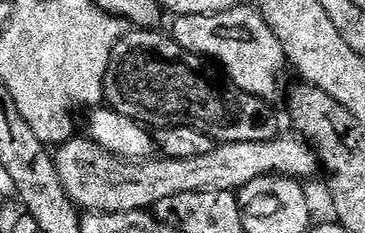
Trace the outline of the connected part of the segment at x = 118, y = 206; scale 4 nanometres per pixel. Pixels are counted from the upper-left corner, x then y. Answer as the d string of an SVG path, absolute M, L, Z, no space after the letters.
M280 134L265 142L216 143L209 154L201 158L168 160L152 158L142 162L122 160L109 154L90 138L72 138L54 149L55 169L75 207L88 212L141 212L154 209L157 202L186 192L238 193L249 182L266 176L290 176L293 180L307 179L321 165L314 148L298 134Z

